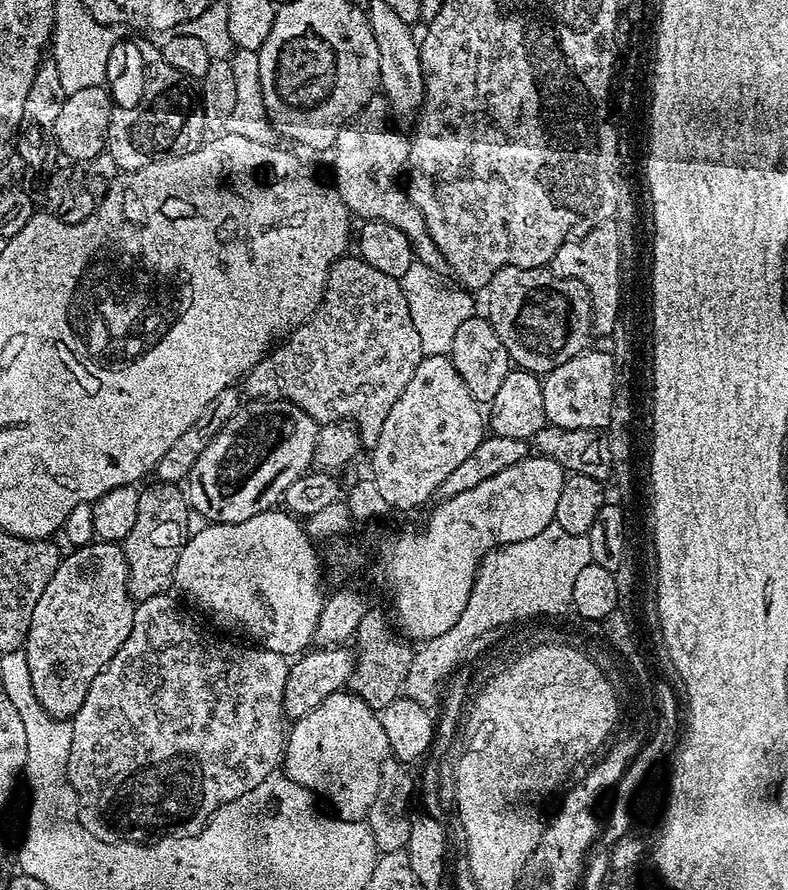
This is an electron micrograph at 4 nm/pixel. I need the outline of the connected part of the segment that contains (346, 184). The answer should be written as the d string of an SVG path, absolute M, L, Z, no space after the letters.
M377 94L370 98L370 102L366 102L366 106L355 120L345 124L334 145L334 187L353 217L360 216L361 221L381 220L390 222L390 226L398 226L398 230L402 230L402 234L406 234L408 241L412 243L415 259L429 264L436 270L439 269L439 264L442 264L440 251L430 238L426 222L418 206L414 206L414 202L408 196L405 185L401 181L400 184L396 181L399 176L401 179L405 175L408 167L410 140L407 135L395 132L388 125L388 116L390 117L390 105L383 95Z

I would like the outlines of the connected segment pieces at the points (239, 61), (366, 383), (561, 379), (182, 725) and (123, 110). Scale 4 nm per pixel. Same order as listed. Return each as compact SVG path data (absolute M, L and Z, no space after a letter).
M214 2L198 18L188 20L182 25L182 30L194 38L199 38L202 46L206 46L206 54L210 54L214 60L228 60L234 70L234 83L236 84L236 104L228 119L227 134L238 134L238 138L250 138L250 142L262 142L263 144L279 145L282 137L273 128L266 106L262 98L262 82L258 78L258 51L254 49L236 48L230 38L229 27L227 26L227 3Z
M345 254L334 262L324 287L322 302L304 324L299 324L283 342L277 343L263 356L247 376L242 388L252 400L285 400L310 414L321 425L333 422L351 422L360 433L365 449L376 447L382 422L390 414L390 406L406 390L406 382L414 378L418 362L425 357L418 330L410 322L410 306L402 294L400 280L374 270L359 255Z
M589 350L562 362L542 380L542 402L546 406L546 421L554 427L566 430L607 429L610 420L612 387L614 386L614 362L611 351Z
M172 594L146 598L136 604L134 626L122 642L118 654L110 658L108 665L90 682L90 690L75 716L71 717L74 730L74 742L70 746L68 759L68 783L73 793L81 796L102 819L113 824L128 842L148 842L153 837L193 836L201 832L208 819L213 816L222 804L234 802L234 798L242 798L258 782L262 782L270 773L281 767L284 759L286 743L286 720L284 715L284 695L286 694L286 678L290 667L289 657L274 654L274 650L266 650L247 643L235 644L227 640L219 631L211 632L204 624L199 624Z
M148 40L118 42L110 52L107 87L112 98L112 117L108 127L106 150L114 162L118 162L121 173L133 172L151 164L157 158L181 156L198 150L206 139L204 115L200 109L200 98L193 81L182 75L170 62L166 62L163 51Z

